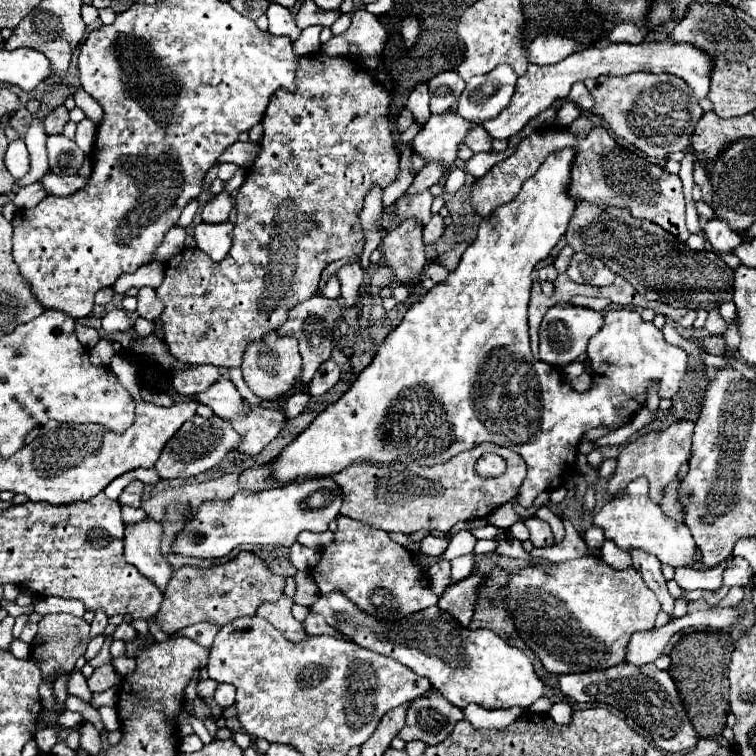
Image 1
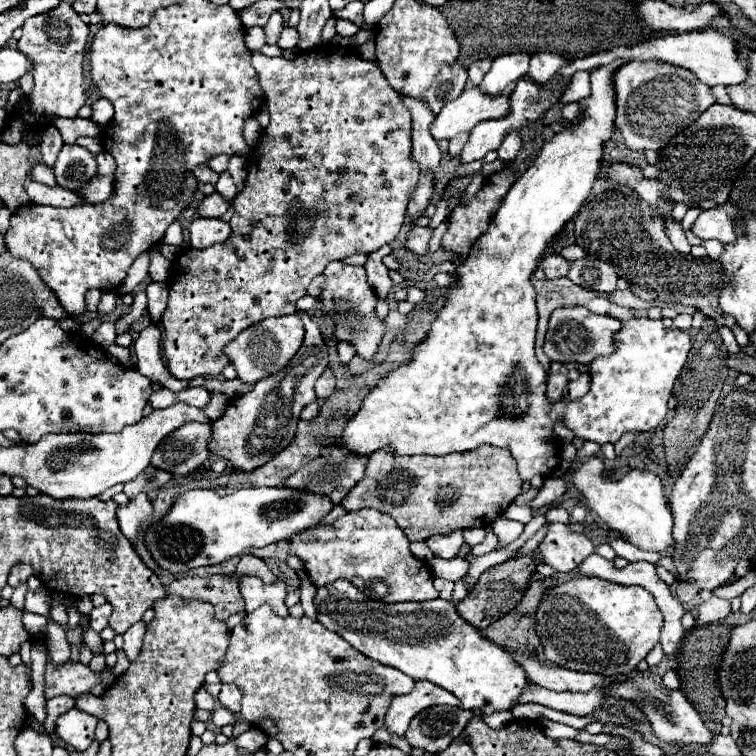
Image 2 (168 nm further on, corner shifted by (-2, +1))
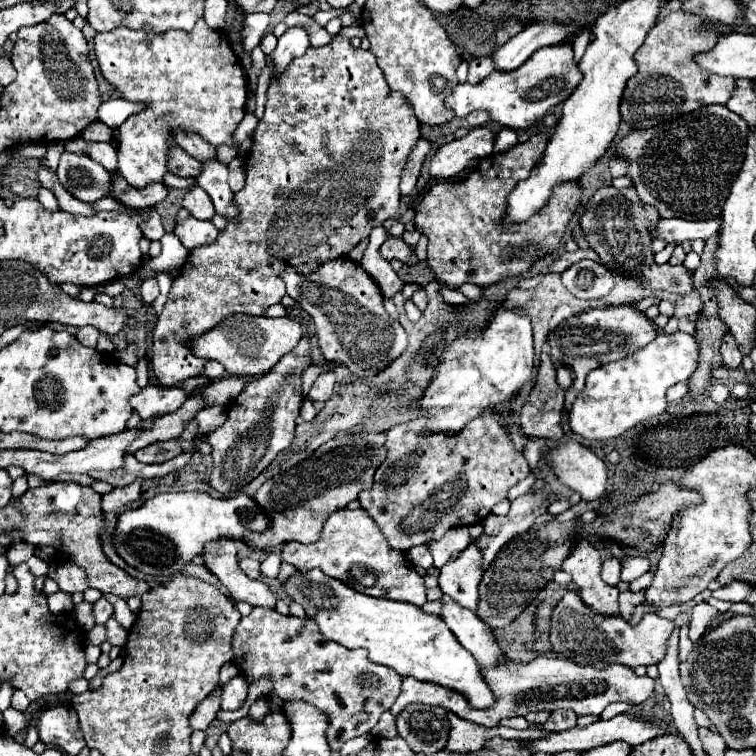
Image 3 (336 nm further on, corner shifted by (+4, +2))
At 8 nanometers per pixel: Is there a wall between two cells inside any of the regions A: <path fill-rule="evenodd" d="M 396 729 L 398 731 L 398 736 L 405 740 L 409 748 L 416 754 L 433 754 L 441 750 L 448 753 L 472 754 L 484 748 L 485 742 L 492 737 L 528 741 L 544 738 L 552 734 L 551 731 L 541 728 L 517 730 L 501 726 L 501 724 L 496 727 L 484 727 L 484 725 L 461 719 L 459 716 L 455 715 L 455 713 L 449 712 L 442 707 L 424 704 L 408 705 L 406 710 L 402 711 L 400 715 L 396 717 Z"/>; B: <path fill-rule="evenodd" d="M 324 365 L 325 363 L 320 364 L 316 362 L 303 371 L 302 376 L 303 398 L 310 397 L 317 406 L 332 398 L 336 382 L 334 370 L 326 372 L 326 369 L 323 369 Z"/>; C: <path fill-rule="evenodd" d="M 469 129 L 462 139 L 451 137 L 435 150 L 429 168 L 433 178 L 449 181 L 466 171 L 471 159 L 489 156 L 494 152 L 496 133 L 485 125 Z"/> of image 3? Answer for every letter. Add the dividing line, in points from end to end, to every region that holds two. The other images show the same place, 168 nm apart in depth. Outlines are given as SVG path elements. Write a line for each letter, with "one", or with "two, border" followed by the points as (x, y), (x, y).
A: two, border (450, 712), (447, 715), (450, 729), (443, 747), (444, 749)
B: two, border (325, 372), (321, 372), (314, 379), (307, 392), (308, 395)
C: one

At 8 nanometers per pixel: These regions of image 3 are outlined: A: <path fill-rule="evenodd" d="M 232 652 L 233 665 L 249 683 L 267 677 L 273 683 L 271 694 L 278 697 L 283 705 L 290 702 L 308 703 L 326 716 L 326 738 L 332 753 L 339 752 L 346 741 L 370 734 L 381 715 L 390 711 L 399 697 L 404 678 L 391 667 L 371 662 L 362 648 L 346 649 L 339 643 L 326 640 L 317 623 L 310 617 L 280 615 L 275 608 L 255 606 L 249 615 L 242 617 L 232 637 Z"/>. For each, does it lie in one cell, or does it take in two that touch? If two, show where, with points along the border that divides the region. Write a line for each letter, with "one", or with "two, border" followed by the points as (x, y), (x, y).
A: one

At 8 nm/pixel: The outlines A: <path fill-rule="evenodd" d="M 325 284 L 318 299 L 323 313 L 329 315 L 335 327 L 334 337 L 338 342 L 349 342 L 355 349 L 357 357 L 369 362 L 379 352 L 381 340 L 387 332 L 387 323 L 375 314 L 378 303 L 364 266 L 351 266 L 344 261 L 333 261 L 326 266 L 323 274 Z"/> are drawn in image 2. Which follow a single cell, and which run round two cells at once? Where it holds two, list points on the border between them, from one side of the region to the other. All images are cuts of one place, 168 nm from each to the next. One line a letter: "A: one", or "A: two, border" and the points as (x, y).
A: one

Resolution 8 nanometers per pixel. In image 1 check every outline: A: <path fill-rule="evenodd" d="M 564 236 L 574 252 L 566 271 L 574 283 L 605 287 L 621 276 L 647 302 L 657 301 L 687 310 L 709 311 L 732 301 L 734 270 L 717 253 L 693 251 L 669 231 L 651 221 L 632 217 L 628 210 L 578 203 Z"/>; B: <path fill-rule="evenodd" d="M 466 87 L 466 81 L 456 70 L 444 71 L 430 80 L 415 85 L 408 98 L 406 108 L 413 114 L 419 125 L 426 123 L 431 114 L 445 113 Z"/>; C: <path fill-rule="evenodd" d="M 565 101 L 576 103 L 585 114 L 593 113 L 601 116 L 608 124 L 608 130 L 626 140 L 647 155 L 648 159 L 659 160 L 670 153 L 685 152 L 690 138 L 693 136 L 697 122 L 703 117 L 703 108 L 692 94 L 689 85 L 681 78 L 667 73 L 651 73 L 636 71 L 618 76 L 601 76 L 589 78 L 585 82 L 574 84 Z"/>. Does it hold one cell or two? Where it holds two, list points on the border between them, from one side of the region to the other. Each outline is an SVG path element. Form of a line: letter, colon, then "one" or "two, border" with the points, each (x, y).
A: two, border (574, 252), (586, 251), (592, 256), (599, 257), (616, 275)
B: two, border (427, 81), (429, 111), (431, 113)
C: two, border (584, 82), (584, 86), (593, 99), (591, 112)

